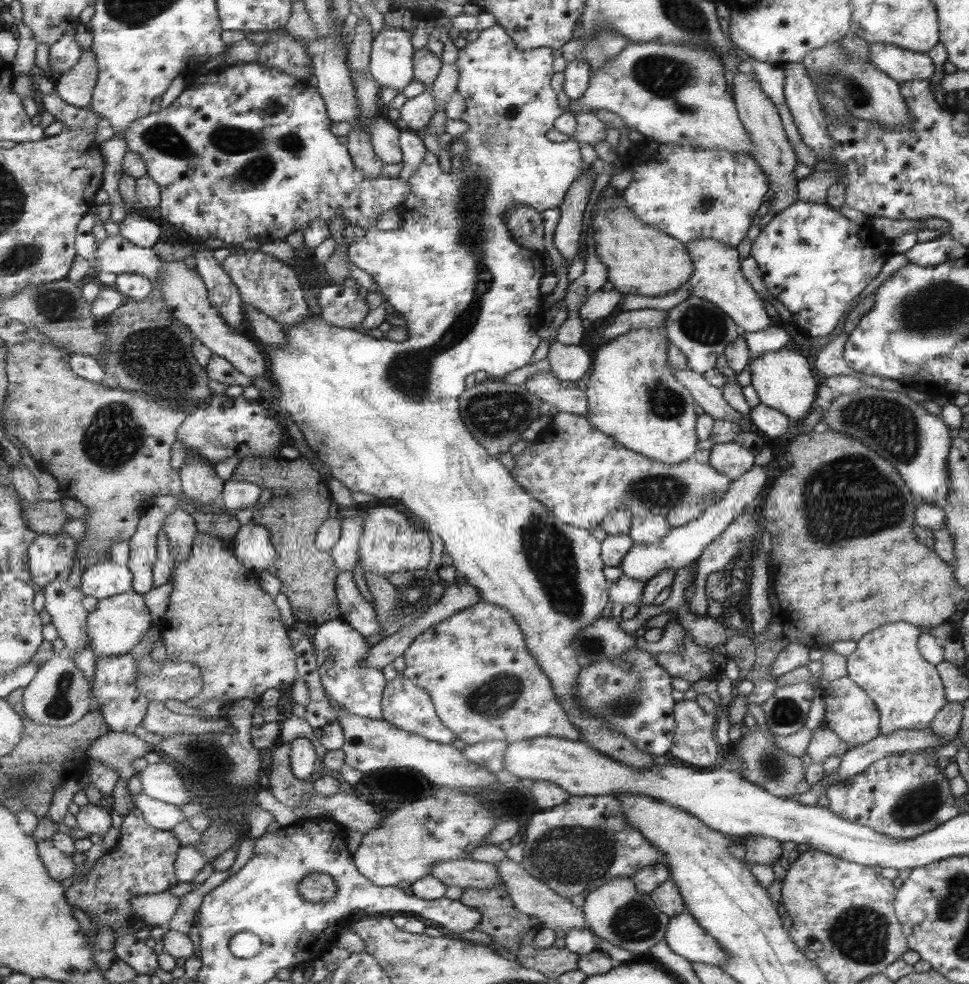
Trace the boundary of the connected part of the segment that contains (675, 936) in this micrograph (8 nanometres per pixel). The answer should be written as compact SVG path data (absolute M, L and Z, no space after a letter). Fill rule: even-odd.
M680 913L669 917L667 931L664 937L668 948L686 960L719 966L726 964L727 954L715 938L710 936L700 923L690 914Z

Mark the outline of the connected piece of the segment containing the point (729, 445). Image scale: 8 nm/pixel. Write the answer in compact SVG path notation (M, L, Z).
M725 442L710 445L709 465L715 467L718 472L737 480L742 474L749 473L754 464L754 451L749 447L742 446L741 443Z

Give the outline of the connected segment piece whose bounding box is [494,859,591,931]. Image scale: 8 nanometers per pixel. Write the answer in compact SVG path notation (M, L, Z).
M504 859L494 865L503 886L509 891L513 899L514 906L524 914L536 916L544 928L562 928L567 931L572 927L586 927L591 930L591 927L587 926L581 908L572 904L568 899L562 898L553 891L552 887L544 884L542 880L536 880L534 875L528 874L520 863L516 863L511 859Z

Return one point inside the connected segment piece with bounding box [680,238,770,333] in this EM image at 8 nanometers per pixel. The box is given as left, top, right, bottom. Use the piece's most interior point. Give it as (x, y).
(717, 278)

